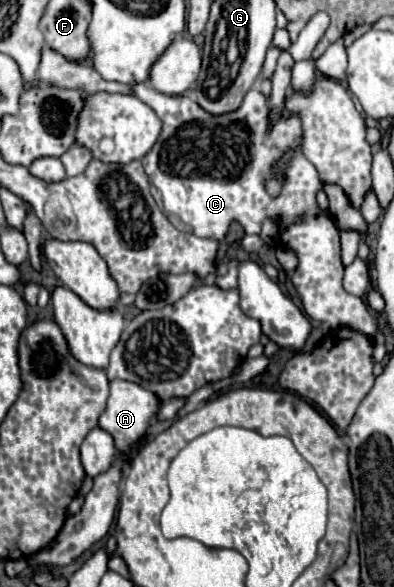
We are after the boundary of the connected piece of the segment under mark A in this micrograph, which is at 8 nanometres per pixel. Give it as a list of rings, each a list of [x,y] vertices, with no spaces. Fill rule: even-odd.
[[[112,380],[110,382],[110,396],[108,396],[108,404],[104,408],[104,412],[100,414],[100,428],[106,430],[116,444],[118,452],[128,452],[138,438],[146,432],[148,424],[152,422],[154,414],[158,412],[158,396],[150,394],[150,390],[134,384],[134,382],[124,382],[124,380]]]

